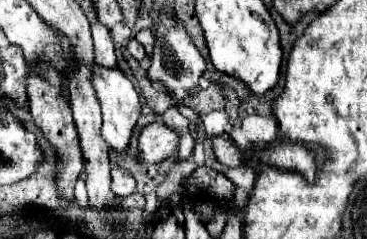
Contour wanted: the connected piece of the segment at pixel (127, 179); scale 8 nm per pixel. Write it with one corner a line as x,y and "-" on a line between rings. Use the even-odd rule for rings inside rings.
113,165
111,177
113,177
113,181
111,181
113,193
117,193
117,195
121,195
121,197
135,193
135,179
133,179
125,169

